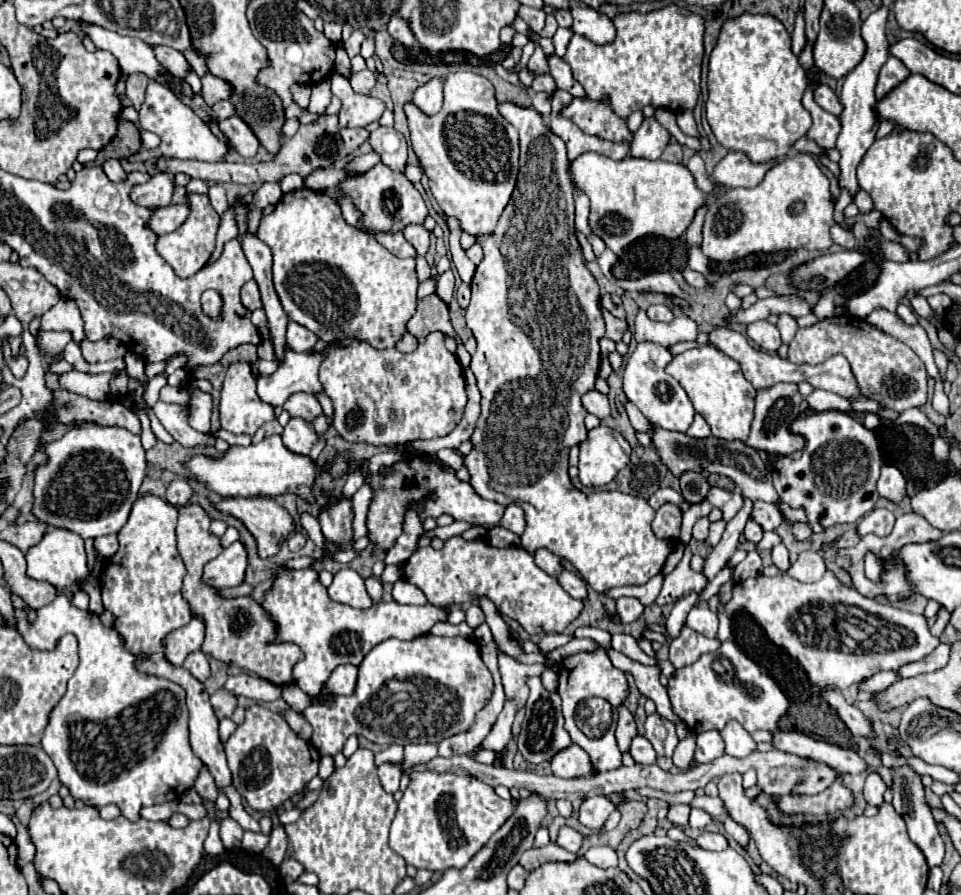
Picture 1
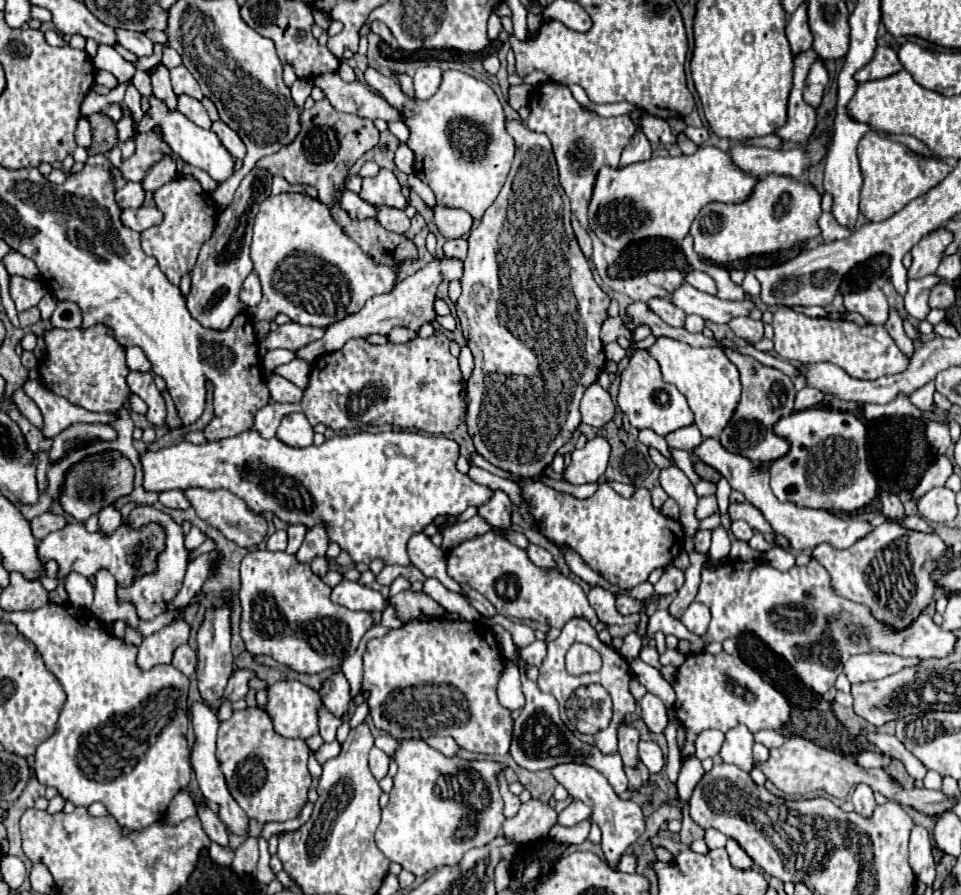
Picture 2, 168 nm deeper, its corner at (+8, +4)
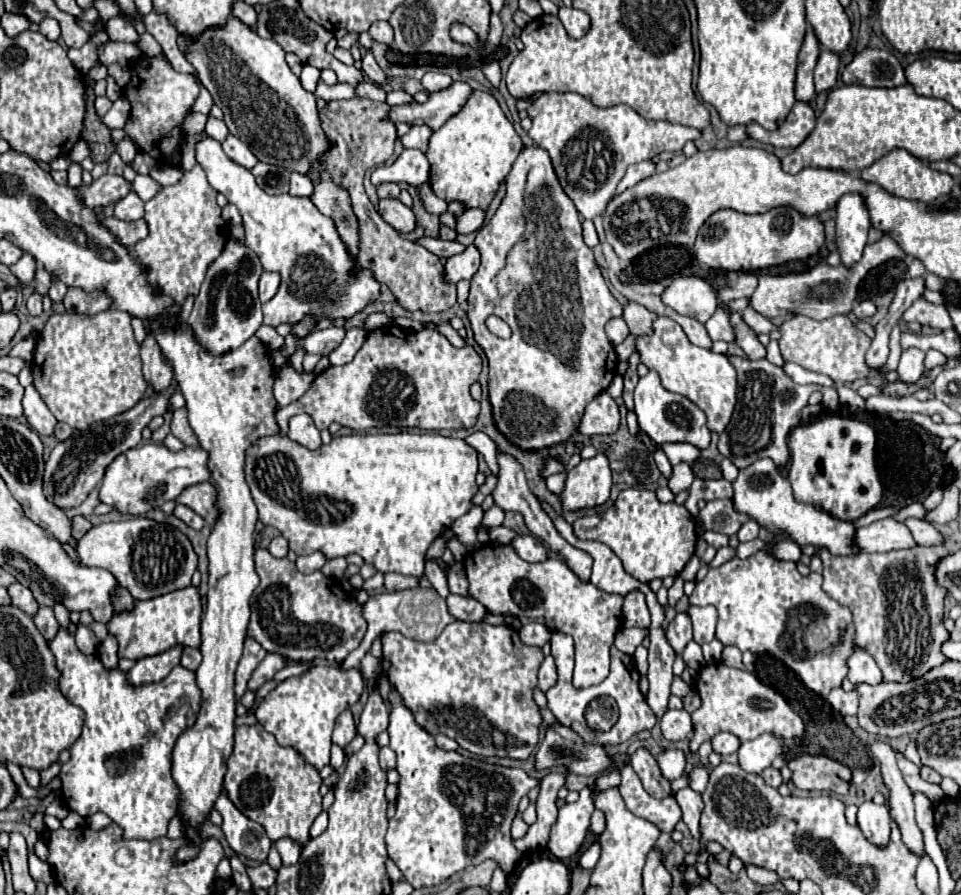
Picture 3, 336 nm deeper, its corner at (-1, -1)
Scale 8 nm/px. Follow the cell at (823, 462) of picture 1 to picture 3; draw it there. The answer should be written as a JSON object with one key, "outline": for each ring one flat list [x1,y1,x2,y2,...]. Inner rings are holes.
{"outline":[[822,416,808,426,796,426,788,446,788,480,798,502,818,506,846,522,856,522,880,502,882,484,874,464,876,434,870,424,844,416]]}

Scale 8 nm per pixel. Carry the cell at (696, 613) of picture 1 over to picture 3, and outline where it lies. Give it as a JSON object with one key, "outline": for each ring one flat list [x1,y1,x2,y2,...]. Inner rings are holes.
{"outline":[[688,606,686,614,690,616,690,622,694,626,696,644,706,644,714,640,716,620,718,620,718,612,714,610,714,606]]}

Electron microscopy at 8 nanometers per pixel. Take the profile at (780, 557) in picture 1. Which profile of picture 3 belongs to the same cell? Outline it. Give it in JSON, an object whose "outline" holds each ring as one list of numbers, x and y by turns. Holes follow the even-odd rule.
{"outline":[[750,540,750,542,744,542,744,544,738,544,736,546,736,556,738,558,748,558,748,556,752,556,752,554,756,554,760,548,764,546,764,542,762,540]]}

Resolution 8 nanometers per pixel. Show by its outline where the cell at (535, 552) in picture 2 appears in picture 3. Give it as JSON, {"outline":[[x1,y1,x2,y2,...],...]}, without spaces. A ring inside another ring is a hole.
{"outline":[[532,534,526,536,516,536,512,542,512,548,516,550,516,554,520,558,524,558,526,562,544,562,548,558,548,552,542,544,542,540,534,538]]}

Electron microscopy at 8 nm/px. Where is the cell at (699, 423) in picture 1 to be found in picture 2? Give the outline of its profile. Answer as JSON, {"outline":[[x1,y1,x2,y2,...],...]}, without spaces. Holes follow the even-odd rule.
{"outline":[[695,423,687,425,685,429,677,429,677,431,669,433,665,439,667,439,669,447,677,447,677,449,685,449,685,451,691,451,693,447,697,447,703,441]]}

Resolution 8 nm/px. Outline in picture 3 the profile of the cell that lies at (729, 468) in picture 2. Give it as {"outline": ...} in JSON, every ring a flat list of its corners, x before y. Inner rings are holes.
{"outline":[[894,518,878,520,870,526,856,530,856,544,862,552,890,552,916,546,906,524]]}

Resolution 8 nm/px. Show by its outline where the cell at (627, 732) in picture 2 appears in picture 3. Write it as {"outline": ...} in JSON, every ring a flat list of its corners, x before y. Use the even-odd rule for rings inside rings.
{"outline":[[640,748,638,752,632,754,632,760,630,760,634,772,640,776,642,784,644,784,644,790,654,796,654,798,666,798,666,796,672,796,672,790,670,790,670,780,666,780,658,768,658,762,656,758]]}

